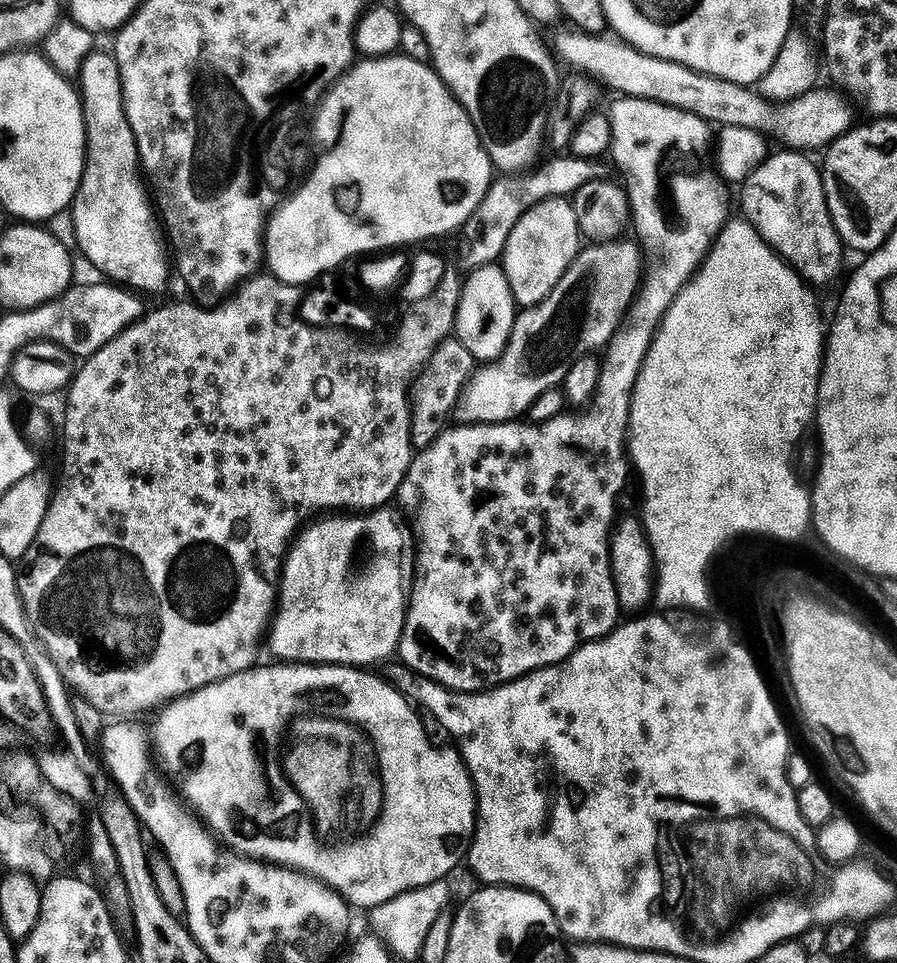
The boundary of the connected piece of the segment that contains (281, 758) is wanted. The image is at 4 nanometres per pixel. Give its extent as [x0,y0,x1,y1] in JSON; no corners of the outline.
[160,662,476,909]

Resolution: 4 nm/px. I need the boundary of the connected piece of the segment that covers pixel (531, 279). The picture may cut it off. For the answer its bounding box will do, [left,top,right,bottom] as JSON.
[502,199,582,309]

